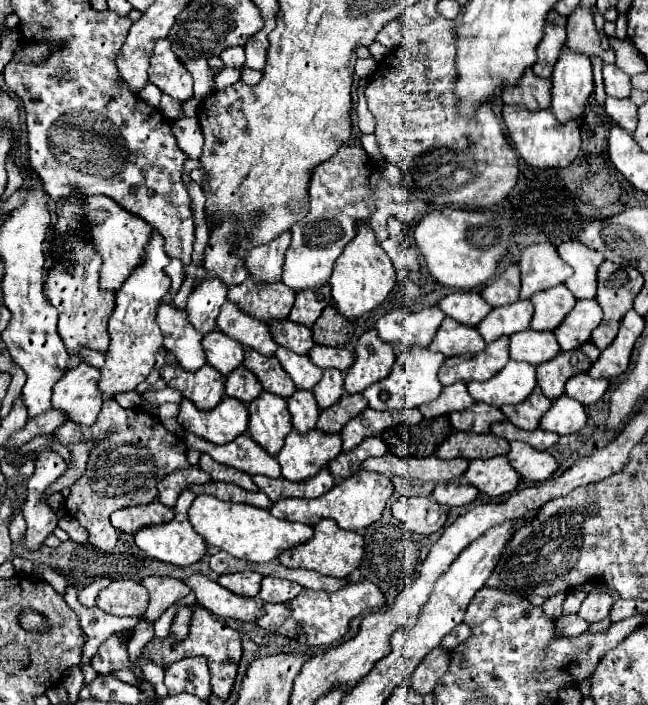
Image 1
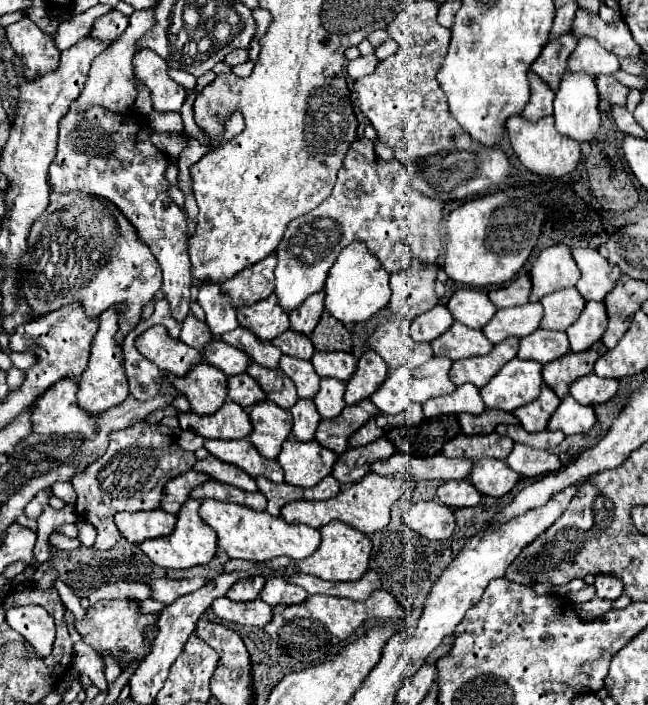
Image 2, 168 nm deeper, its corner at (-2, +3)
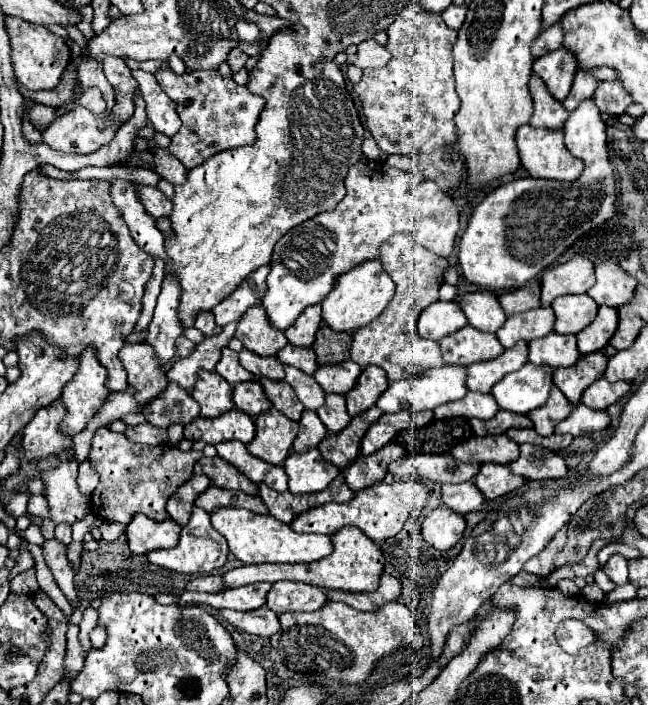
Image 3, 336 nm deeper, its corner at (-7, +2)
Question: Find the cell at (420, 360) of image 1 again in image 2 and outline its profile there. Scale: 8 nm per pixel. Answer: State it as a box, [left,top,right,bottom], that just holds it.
[370,357,456,415]

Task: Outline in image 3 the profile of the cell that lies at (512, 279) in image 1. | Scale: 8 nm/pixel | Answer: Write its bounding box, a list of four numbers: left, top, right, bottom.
[499,282,541,316]

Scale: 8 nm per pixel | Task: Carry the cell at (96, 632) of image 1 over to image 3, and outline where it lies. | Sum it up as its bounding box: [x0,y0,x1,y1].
[177,582,271,612]

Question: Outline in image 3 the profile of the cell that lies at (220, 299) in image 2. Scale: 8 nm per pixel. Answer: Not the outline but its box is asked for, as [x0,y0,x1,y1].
[195,312,223,338]

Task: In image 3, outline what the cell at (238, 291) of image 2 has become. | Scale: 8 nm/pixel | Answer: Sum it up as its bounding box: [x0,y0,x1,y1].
[211,266,269,326]

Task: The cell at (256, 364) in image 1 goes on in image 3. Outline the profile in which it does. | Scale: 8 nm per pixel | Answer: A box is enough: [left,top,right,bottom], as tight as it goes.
[259,378,303,420]

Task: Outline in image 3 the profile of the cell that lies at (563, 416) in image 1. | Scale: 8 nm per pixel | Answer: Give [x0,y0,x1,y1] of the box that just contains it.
[555,404,611,436]

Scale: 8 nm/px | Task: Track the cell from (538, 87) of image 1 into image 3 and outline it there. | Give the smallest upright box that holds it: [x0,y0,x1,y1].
[529,74,567,130]

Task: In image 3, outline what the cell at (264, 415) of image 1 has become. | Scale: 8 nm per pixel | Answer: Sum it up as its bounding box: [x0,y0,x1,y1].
[247,408,297,464]

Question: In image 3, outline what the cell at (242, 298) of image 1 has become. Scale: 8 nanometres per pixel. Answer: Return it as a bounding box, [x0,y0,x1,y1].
[235,306,287,356]

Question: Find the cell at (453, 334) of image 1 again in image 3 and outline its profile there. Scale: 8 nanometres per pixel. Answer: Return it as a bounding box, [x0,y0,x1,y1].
[439,326,505,366]

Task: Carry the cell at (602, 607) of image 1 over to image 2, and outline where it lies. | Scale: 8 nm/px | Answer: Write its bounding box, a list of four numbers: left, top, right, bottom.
[596,575,622,601]

